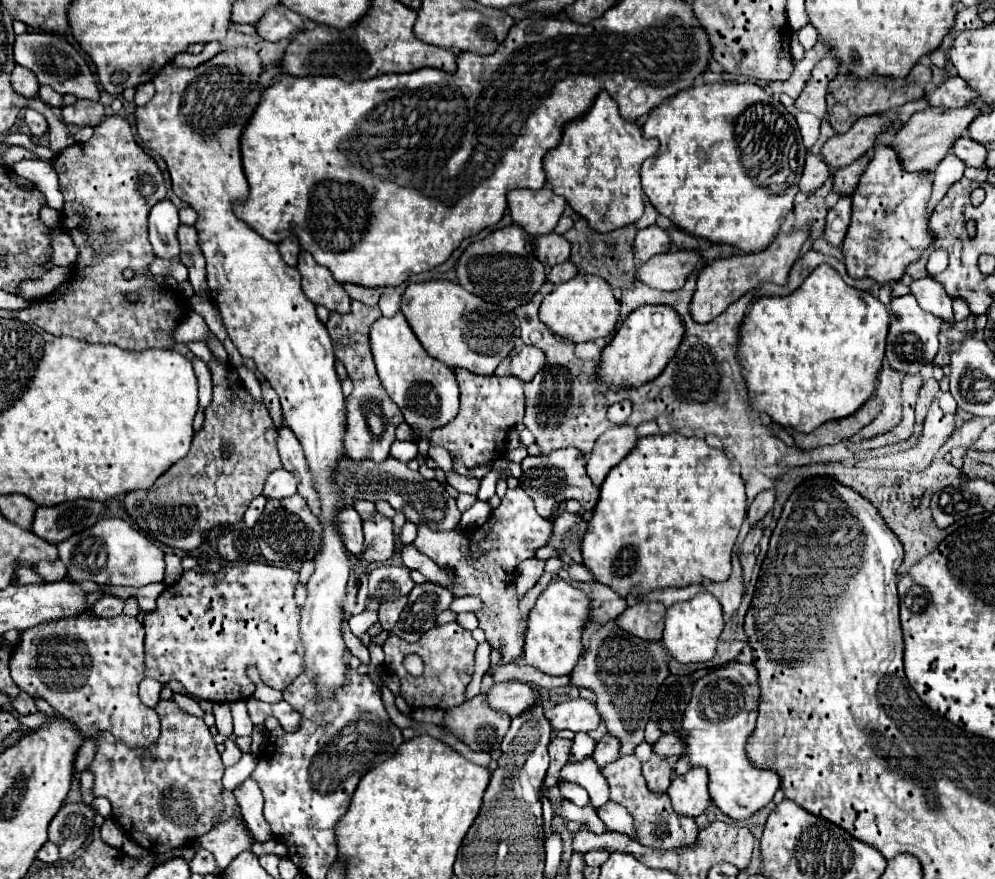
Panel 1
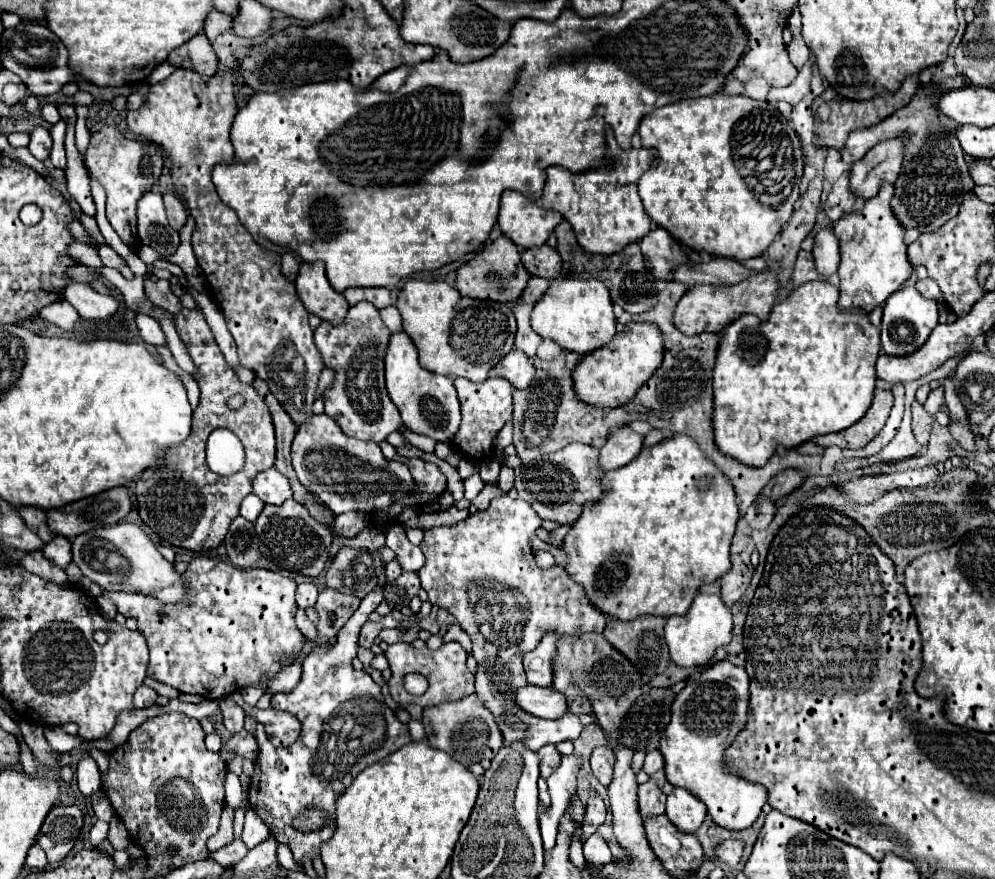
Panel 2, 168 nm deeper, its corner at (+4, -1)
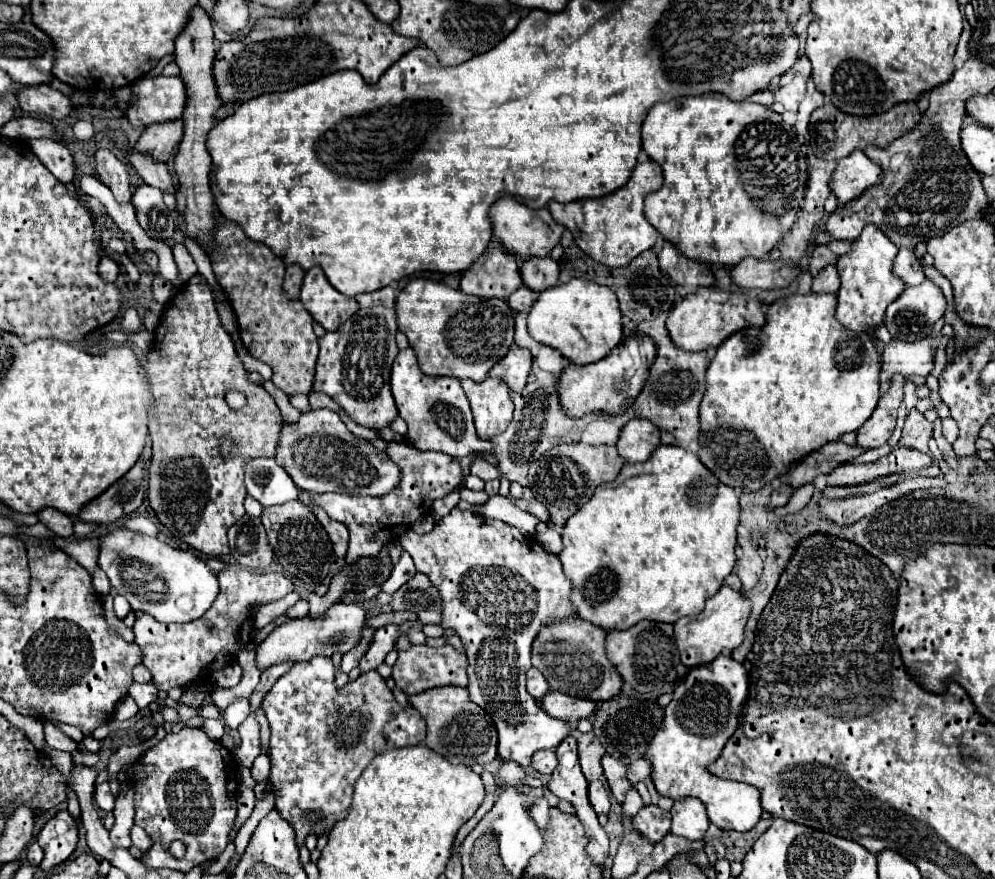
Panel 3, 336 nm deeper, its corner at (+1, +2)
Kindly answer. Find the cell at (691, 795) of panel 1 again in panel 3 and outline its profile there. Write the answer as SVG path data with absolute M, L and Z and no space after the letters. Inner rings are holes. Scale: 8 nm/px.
M677 799L671 807L673 823L671 823L671 833L691 839L691 841L701 841L707 827L707 809L699 799Z

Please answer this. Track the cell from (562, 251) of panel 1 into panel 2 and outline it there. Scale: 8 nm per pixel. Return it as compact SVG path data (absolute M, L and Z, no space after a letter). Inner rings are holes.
M540 246L536 250L524 250L522 252L522 264L528 270L530 276L540 276L540 278L548 278L554 280L560 276L560 254L556 252L556 248Z

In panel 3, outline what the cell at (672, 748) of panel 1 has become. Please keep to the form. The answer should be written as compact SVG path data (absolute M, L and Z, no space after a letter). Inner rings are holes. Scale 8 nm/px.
M637 759L635 763L631 763L629 765L629 771L627 771L627 777L629 777L629 781L631 783L639 783L639 781L643 781L645 777L649 777L651 775L651 763L647 761L647 759Z

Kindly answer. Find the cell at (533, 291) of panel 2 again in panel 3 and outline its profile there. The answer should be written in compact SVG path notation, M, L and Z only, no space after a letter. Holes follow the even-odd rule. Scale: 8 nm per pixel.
M523 285L523 287L519 287L519 289L509 297L507 303L509 303L511 309L515 309L515 311L523 311L523 309L529 309L529 307L535 303L535 297L537 297L537 293Z

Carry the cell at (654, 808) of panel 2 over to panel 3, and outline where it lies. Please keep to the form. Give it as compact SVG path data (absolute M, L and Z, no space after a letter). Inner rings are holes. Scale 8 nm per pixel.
M643 805L639 813L633 817L633 825L649 841L659 843L669 833L671 813L661 809L659 805Z

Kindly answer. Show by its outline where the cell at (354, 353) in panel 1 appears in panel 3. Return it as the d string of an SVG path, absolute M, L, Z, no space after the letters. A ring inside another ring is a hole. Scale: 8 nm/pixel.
M367 307L359 309L337 331L325 333L319 339L319 359L313 391L327 393L357 425L367 429L385 429L399 415L391 389L389 375L393 359L399 351L395 343L397 317L395 309Z

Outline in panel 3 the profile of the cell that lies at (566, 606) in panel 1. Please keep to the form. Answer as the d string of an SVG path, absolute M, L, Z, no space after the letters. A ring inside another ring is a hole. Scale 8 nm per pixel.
M531 667L531 669L527 671L527 691L529 691L537 701L549 691L547 679L543 679L543 673L539 673L535 667Z

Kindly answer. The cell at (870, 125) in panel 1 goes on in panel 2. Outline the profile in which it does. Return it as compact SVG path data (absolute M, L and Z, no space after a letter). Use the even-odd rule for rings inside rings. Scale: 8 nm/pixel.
M962 74L952 76L952 78L942 78L934 88L924 86L916 92L912 102L906 108L900 108L896 114L886 118L884 122L856 130L848 136L848 142L842 150L842 160L846 164L852 165L856 160L864 157L864 154L876 146L882 140L896 138L896 136L906 136L906 148L904 148L904 164L900 178L896 180L896 194L892 198L892 212L898 216L898 222L908 230L908 228L918 228L922 234L926 232L936 232L944 222L954 218L958 214L958 208L962 204L964 194L972 192L974 180L968 172L968 164L964 160L964 152L960 148L960 142L956 134L942 124L940 112L938 112L938 98L944 92L956 90L970 86L968 78Z

